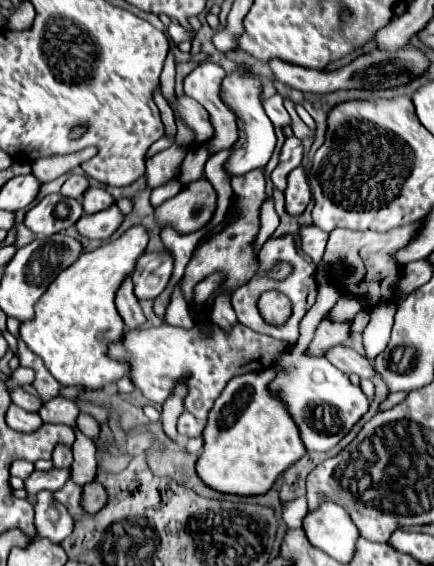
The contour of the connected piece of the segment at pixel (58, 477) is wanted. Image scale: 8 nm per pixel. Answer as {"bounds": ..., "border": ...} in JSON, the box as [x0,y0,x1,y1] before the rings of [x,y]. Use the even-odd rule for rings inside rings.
{"bounds":[25,468,71,496],"border":[[[51,468],[49,472],[33,472],[27,480],[25,480],[25,490],[33,496],[39,490],[61,490],[63,484],[69,480],[71,476],[71,468]]]}

